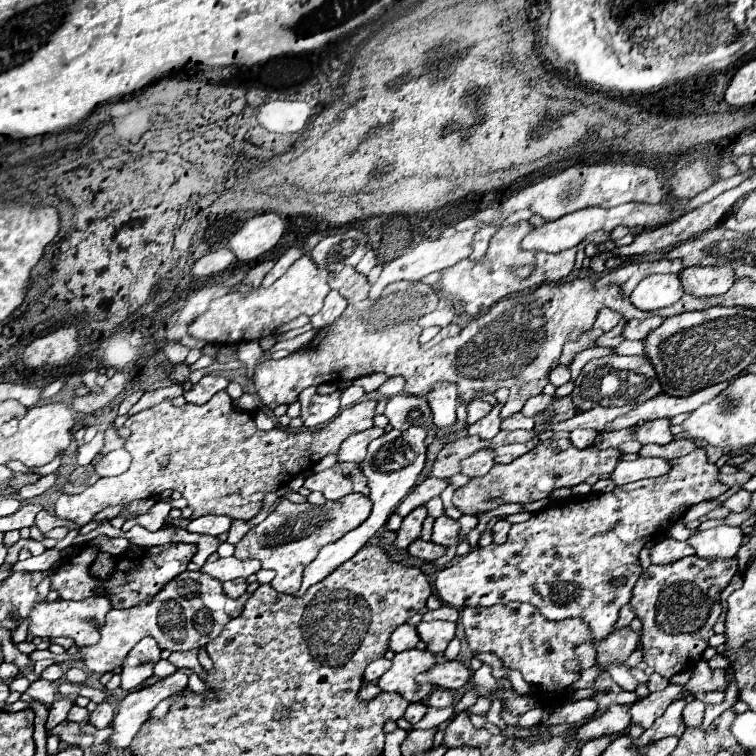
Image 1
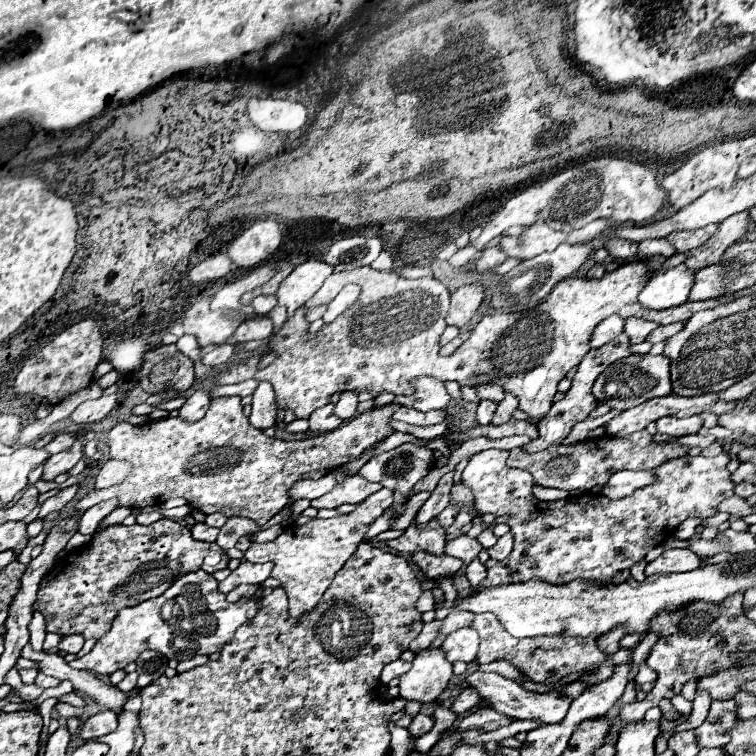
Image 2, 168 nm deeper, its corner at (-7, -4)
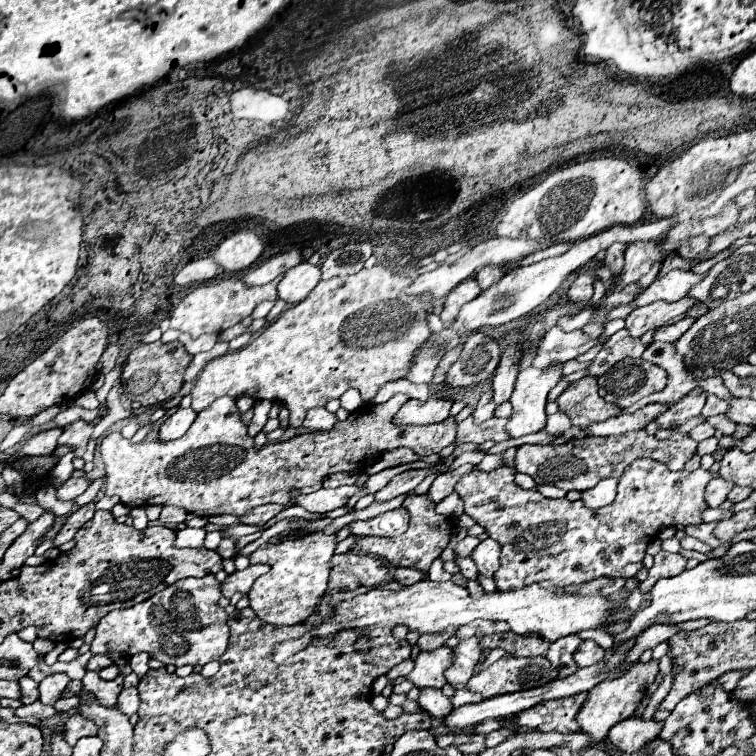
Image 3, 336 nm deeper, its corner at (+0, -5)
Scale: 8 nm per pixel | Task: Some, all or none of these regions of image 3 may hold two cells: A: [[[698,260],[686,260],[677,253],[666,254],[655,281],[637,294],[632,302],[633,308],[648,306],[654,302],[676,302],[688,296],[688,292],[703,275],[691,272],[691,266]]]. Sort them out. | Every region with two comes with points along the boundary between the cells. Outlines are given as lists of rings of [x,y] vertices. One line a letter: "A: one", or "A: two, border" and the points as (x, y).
A: two, border (689, 270), (672, 268), (659, 274)

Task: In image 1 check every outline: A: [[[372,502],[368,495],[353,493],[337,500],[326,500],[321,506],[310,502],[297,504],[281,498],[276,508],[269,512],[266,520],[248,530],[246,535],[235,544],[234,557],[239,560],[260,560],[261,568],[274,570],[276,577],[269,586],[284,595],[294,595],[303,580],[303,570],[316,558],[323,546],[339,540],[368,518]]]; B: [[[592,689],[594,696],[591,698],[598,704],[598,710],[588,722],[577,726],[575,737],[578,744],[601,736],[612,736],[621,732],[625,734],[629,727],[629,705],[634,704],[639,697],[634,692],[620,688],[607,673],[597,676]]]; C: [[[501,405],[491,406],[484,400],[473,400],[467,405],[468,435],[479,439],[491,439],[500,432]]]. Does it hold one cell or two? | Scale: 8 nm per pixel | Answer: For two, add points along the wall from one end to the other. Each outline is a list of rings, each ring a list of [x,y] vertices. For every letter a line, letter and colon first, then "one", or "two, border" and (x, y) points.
A: one
B: two, border (628, 705), (613, 703), (600, 716), (594, 717)
C: two, border (493, 406), (488, 413), (468, 425)

